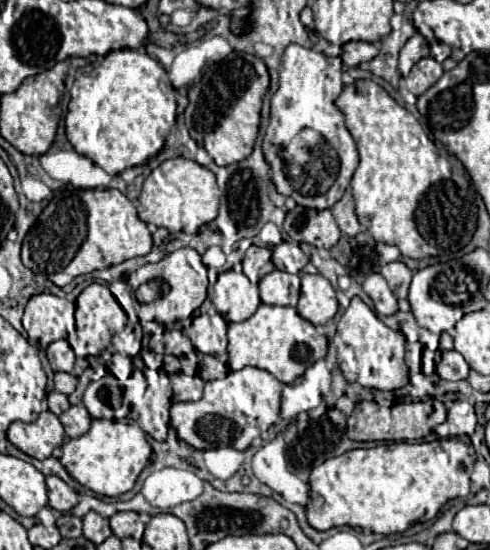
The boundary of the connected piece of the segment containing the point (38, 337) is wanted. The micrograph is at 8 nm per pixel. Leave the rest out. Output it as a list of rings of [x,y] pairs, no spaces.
[[[34,295],[24,311],[22,325],[28,333],[28,341],[38,347],[48,347],[58,339],[66,339],[75,329],[76,305],[56,295]]]

